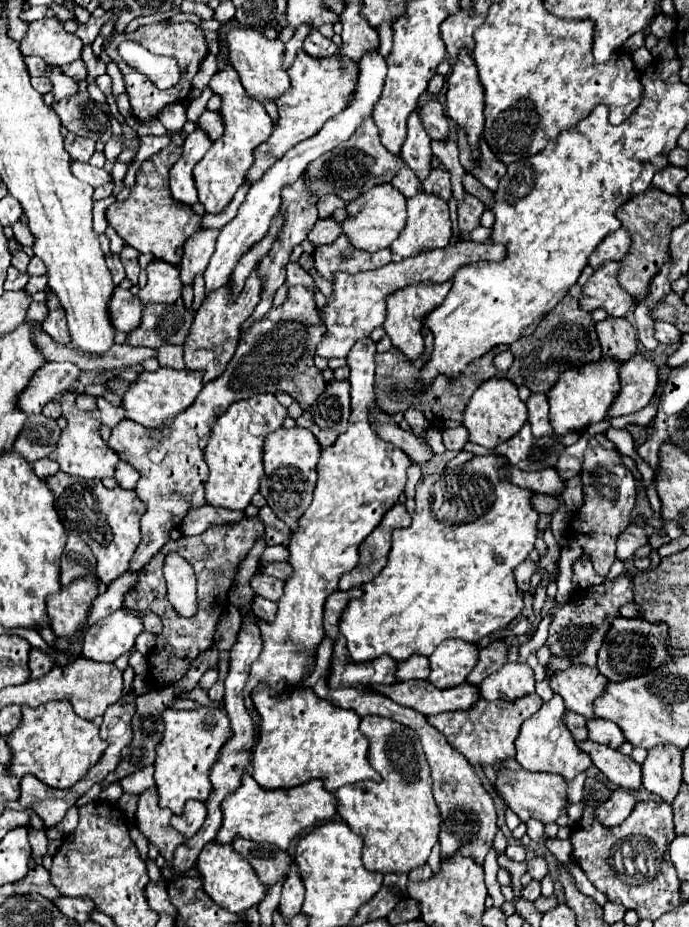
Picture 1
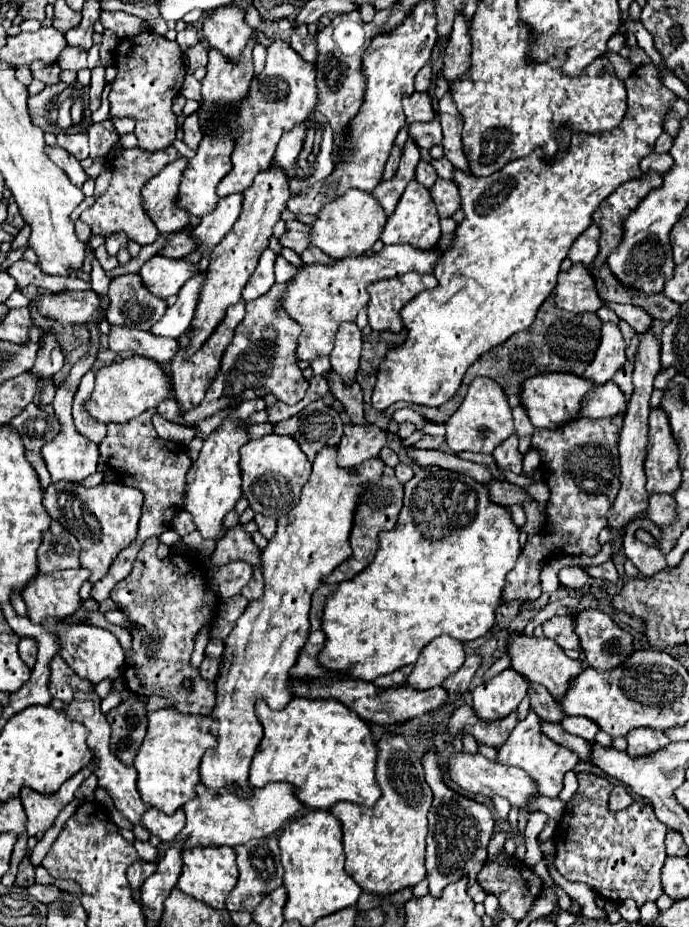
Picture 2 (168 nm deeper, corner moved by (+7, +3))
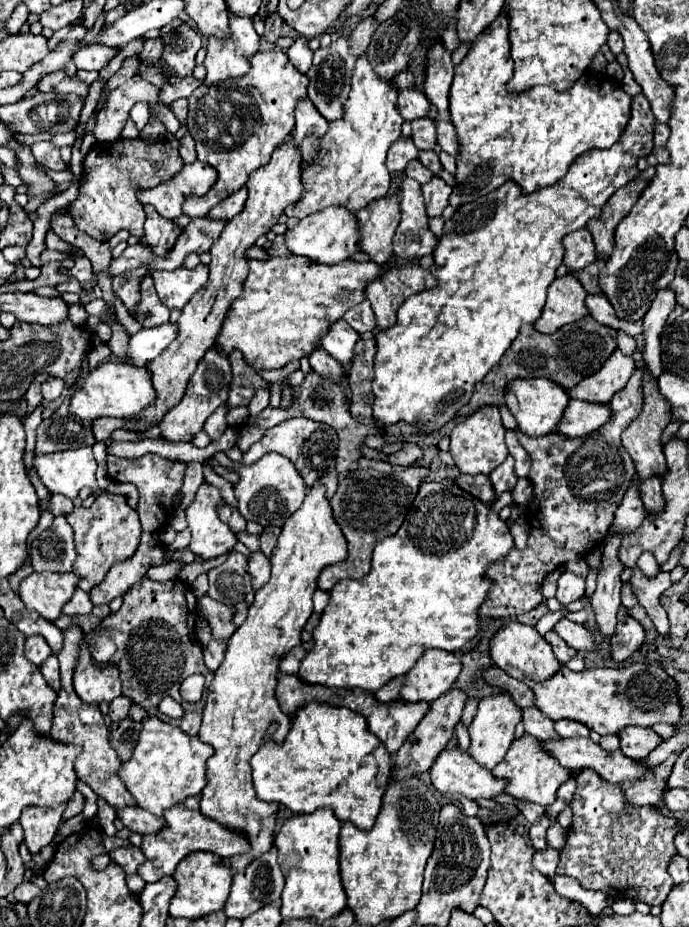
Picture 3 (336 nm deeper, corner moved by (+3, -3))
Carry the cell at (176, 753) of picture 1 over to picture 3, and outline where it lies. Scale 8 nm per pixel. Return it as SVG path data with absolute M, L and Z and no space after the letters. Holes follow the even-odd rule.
M146 717L142 719L142 731L134 755L128 763L120 767L118 775L136 799L138 807L162 817L164 811L168 811L168 807L184 803L188 797L194 797L204 789L206 761L212 753L212 745L202 743L198 735L184 735L180 727L172 727L170 723L164 723L156 717Z

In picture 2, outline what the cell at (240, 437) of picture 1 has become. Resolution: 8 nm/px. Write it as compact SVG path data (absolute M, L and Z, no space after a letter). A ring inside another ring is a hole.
M264 399L242 401L234 409L234 413L222 423L222 427L218 431L214 431L212 435L206 437L198 461L192 463L192 467L188 471L186 487L184 487L184 507L182 509L192 515L192 521L194 521L196 529L200 531L200 535L204 539L218 541L218 539L222 539L226 535L226 529L222 525L224 515L234 509L236 501L242 495L242 487L240 487L242 485L242 477L240 477L240 469L238 469L240 447L246 441L250 441L248 433L246 433L246 427L240 425L240 423L236 423L236 421L238 419L246 419L252 413L260 411L260 409L266 409Z

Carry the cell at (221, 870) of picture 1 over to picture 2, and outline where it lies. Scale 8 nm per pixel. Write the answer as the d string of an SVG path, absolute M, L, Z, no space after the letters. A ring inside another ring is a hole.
M194 847L182 851L182 861L182 875L178 879L176 889L180 889L196 901L202 901L212 909L224 909L226 895L232 891L232 885L236 885L238 877L236 851L232 847Z

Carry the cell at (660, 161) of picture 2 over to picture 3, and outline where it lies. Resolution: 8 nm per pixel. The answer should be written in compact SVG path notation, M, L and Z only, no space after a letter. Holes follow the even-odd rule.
M654 149L654 151L646 157L646 161L648 161L652 167L656 167L656 165L664 165L664 163L668 163L668 159L670 159L668 149Z

